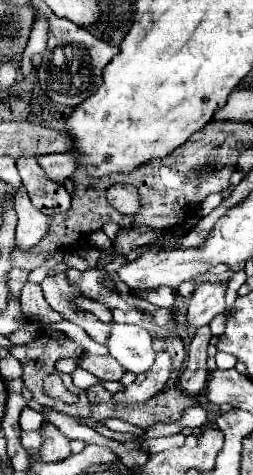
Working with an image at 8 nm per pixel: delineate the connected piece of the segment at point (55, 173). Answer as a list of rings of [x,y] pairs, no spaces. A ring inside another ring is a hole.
[[[57,153],[57,155],[41,155],[37,157],[39,165],[43,167],[47,179],[63,185],[67,179],[71,179],[75,171],[75,159],[69,153]]]

